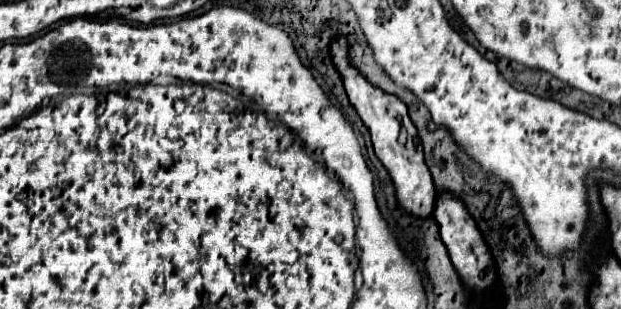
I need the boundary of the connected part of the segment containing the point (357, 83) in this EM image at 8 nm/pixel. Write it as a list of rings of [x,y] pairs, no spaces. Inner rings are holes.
[[[335,41],[335,45],[331,45],[331,55],[335,59],[335,65],[339,65],[339,69],[343,69],[347,97],[371,133],[375,155],[379,157],[379,161],[383,163],[383,167],[387,169],[387,173],[393,181],[397,205],[405,213],[409,213],[417,219],[431,219],[433,211],[435,211],[437,191],[435,191],[431,173],[423,161],[423,147],[417,137],[417,129],[407,115],[405,103],[399,101],[397,97],[391,97],[389,93],[383,93],[381,89],[375,89],[369,81],[363,81],[363,77],[359,77],[359,73],[355,73],[355,69],[351,69],[351,65],[347,65],[347,49],[343,49],[343,41]]]

